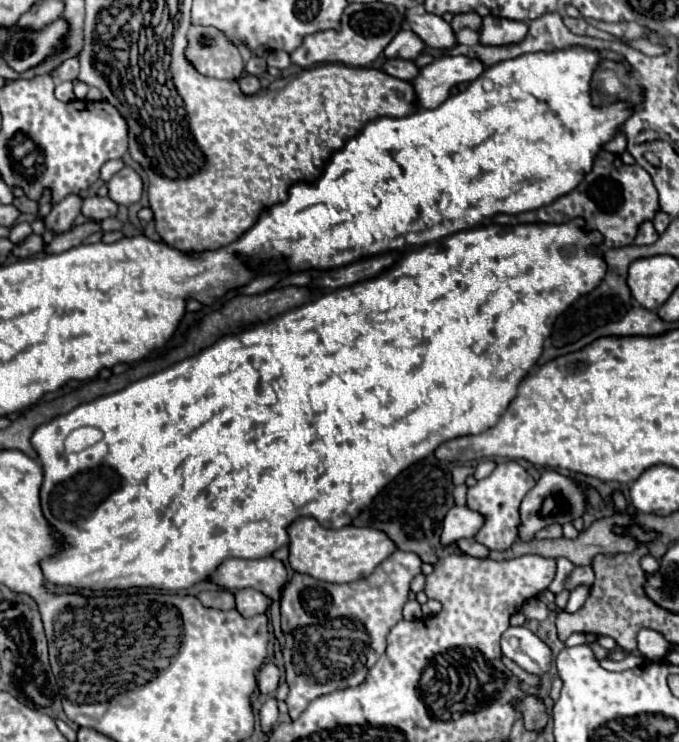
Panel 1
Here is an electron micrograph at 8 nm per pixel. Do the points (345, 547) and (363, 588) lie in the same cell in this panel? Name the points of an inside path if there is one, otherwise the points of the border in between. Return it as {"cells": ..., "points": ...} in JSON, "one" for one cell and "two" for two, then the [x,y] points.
{"cells":"two","points":[[295,573],[306,574],[314,577],[314,579],[330,583],[352,583],[352,581],[368,577],[397,548]]}

